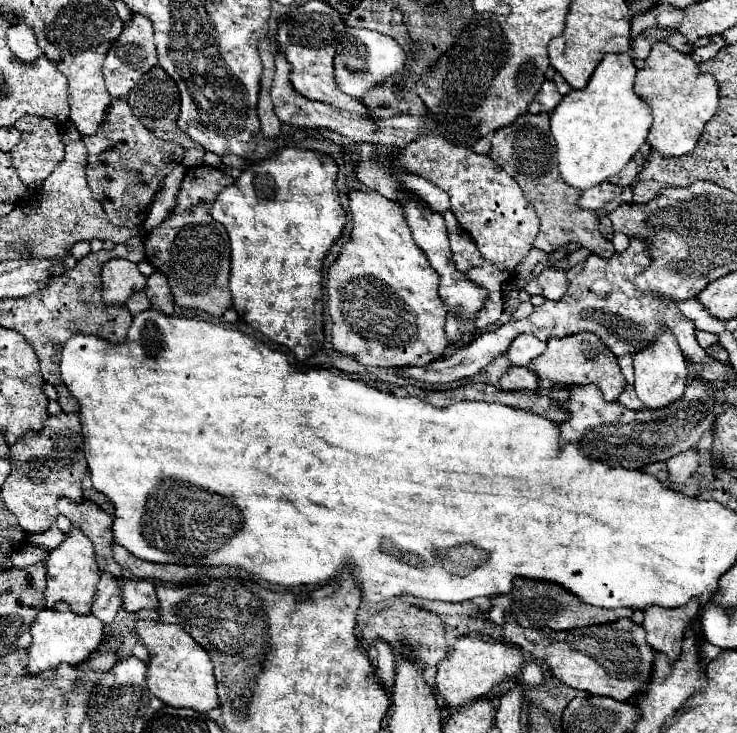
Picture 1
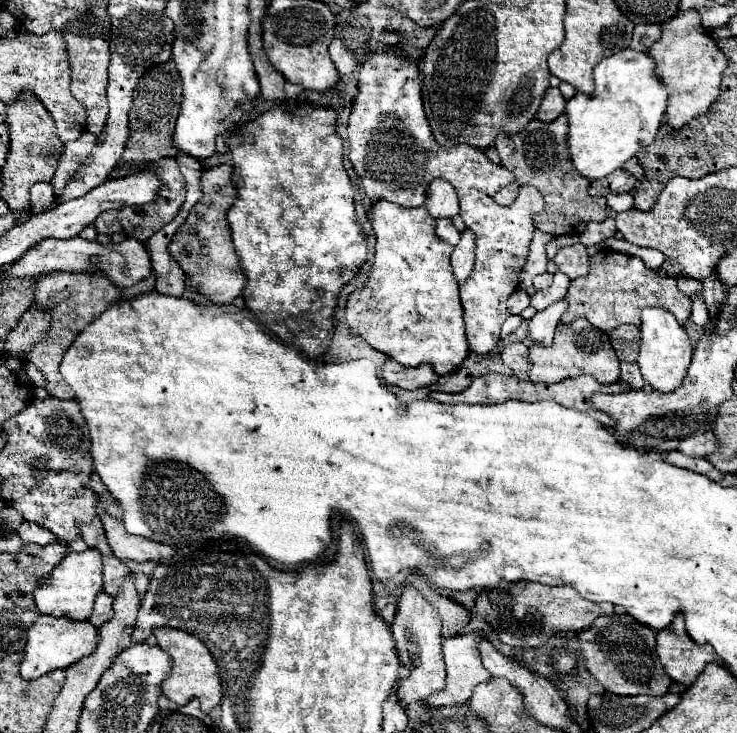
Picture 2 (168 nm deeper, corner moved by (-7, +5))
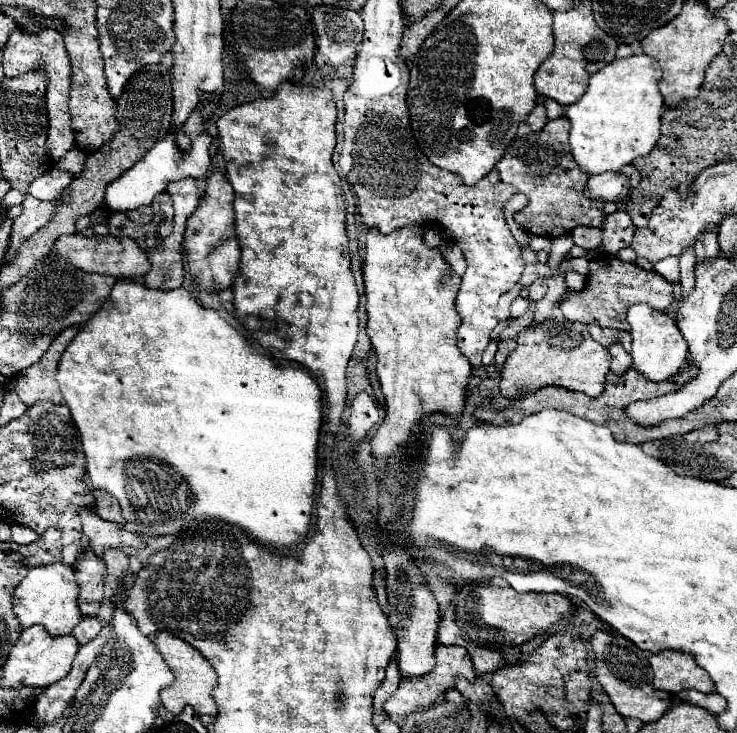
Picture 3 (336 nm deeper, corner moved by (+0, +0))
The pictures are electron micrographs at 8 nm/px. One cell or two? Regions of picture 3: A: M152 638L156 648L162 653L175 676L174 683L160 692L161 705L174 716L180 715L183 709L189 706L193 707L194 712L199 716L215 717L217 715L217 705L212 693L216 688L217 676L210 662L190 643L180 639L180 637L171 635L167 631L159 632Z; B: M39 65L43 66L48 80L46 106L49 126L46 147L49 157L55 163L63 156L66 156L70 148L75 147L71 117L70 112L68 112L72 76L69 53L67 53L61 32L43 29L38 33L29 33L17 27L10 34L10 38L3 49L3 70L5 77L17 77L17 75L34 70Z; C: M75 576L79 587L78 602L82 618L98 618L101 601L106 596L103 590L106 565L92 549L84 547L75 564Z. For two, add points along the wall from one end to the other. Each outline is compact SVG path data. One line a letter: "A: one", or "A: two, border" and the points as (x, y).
A: one
B: one
C: one

